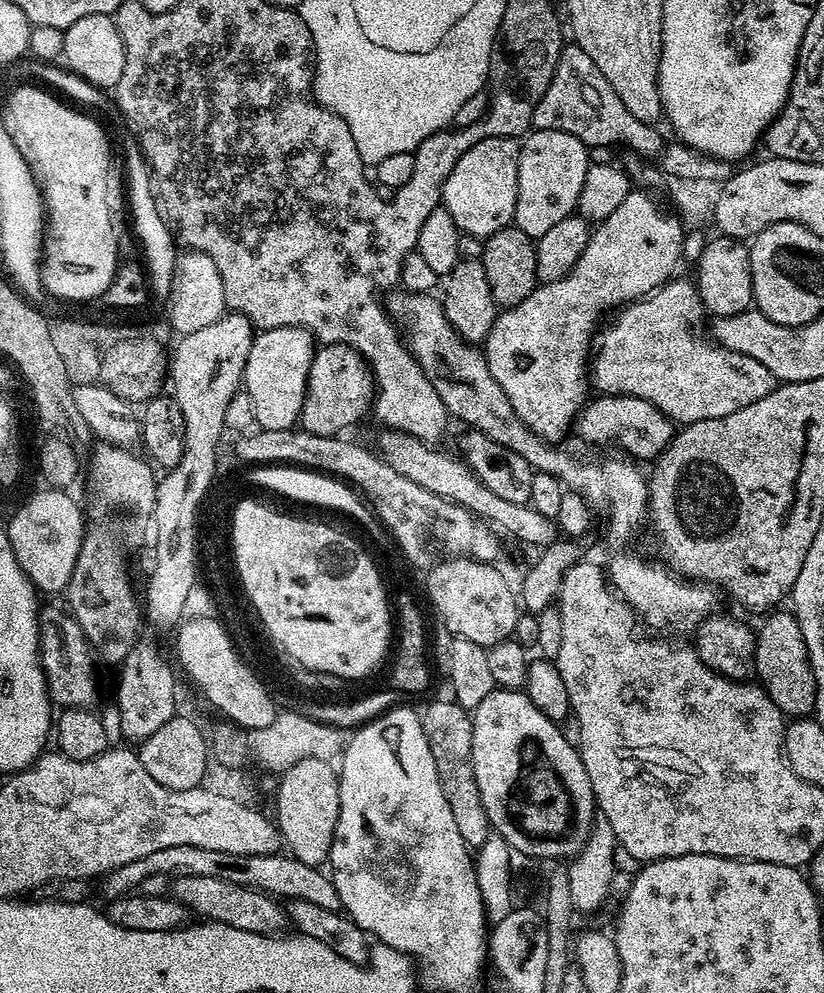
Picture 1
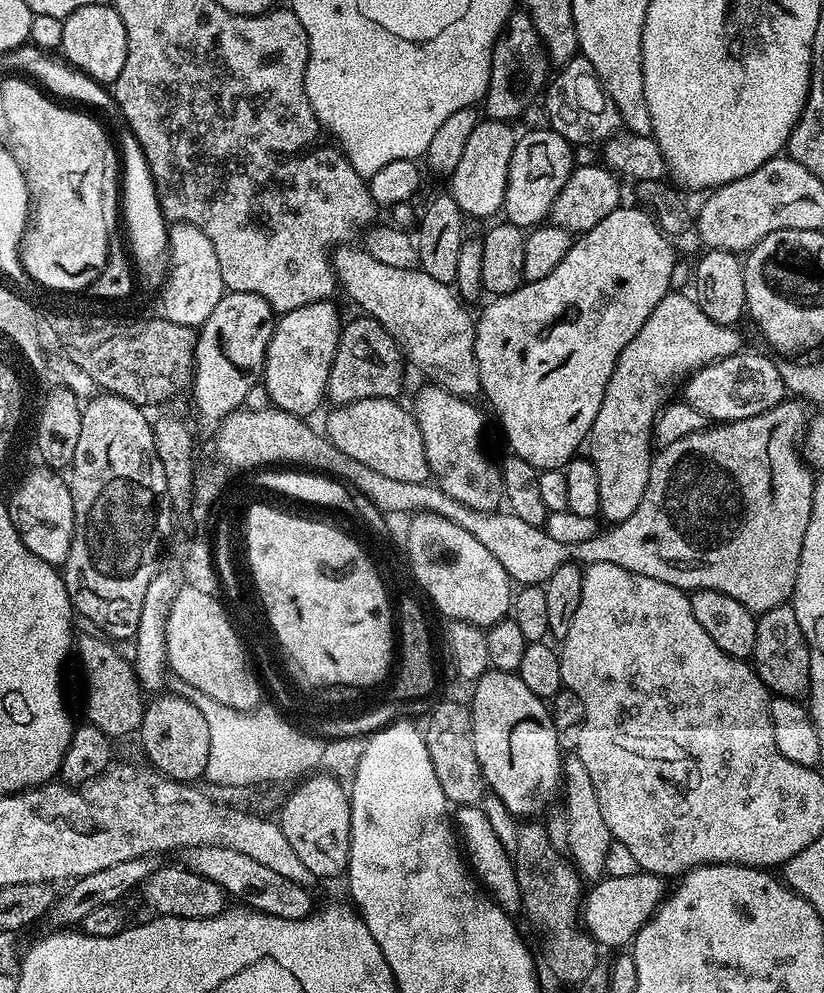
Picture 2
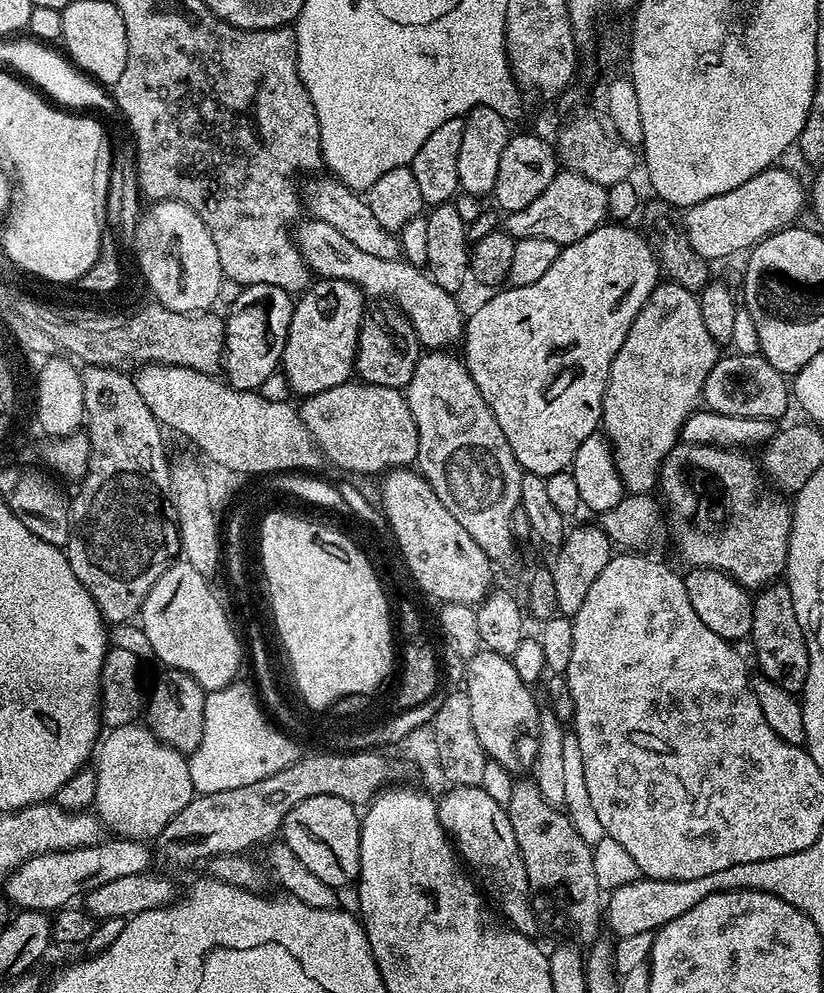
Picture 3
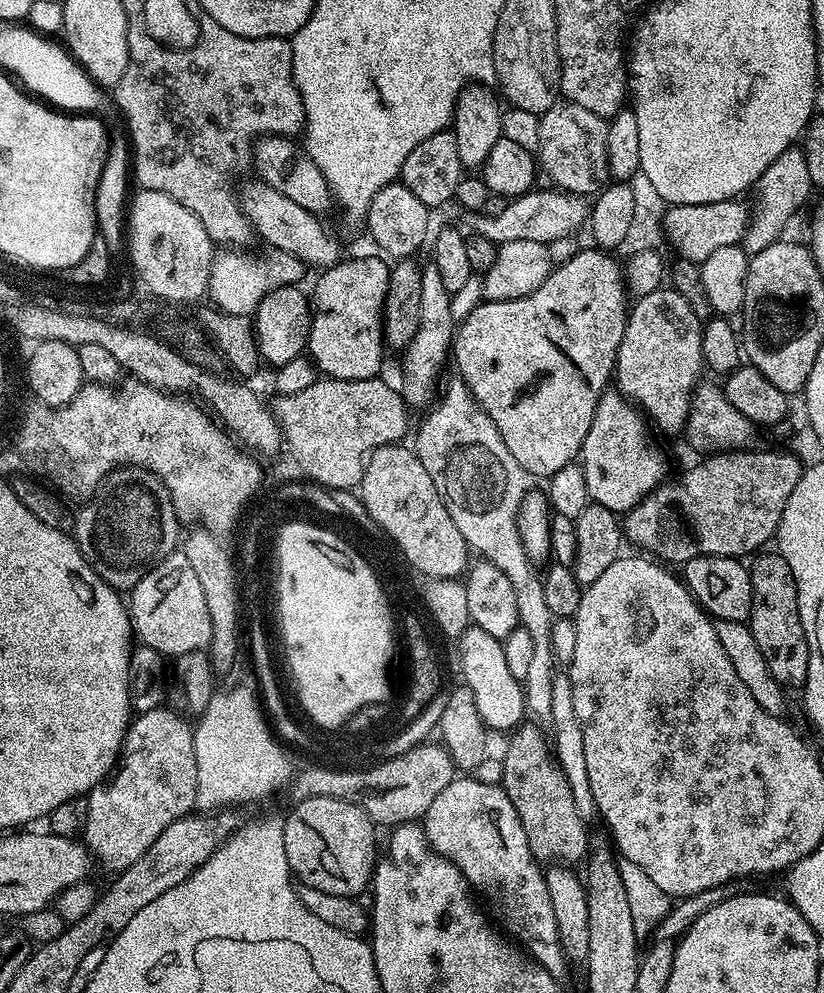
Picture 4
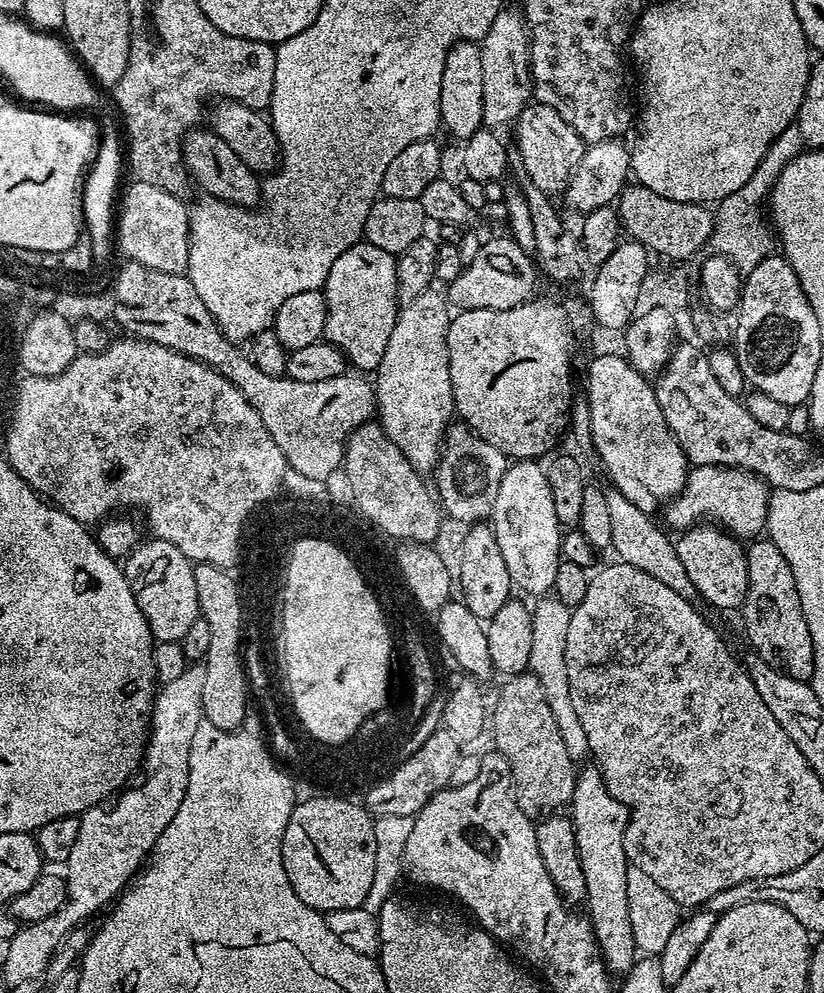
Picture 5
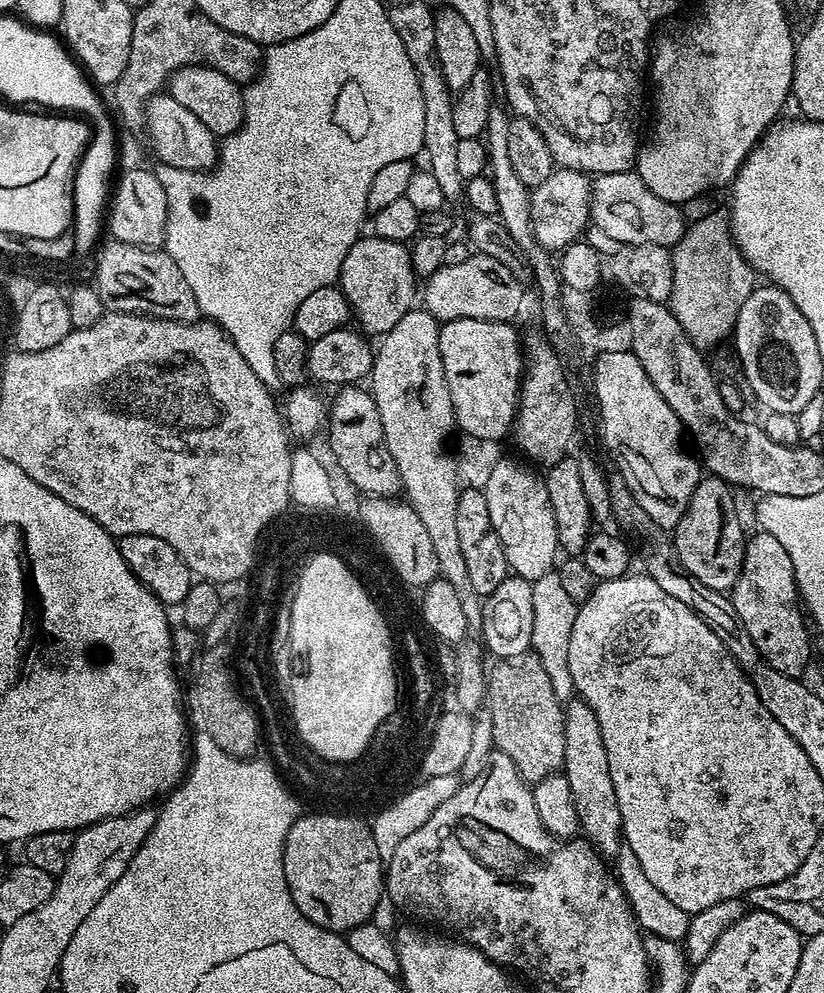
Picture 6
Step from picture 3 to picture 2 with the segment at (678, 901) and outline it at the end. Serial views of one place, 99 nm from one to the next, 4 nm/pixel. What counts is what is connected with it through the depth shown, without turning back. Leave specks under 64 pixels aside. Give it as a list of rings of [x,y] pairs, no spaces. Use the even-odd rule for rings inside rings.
[[[637,871],[632,875],[598,880],[585,895],[582,904],[582,922],[585,931],[601,947],[627,947],[663,903],[666,895],[665,881],[652,873]]]

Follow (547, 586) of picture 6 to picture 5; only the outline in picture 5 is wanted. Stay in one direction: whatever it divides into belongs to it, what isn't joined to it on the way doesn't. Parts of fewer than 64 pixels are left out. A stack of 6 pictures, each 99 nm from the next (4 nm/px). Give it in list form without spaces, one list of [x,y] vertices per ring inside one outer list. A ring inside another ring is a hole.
[[[548,594],[535,601],[532,608],[528,671],[534,678],[538,678],[538,682],[542,682],[542,691],[546,694],[546,702],[554,714],[559,732],[562,733],[562,743],[565,744],[566,751],[570,753],[573,762],[580,762],[589,755],[589,750],[586,730],[574,710],[574,701],[570,699],[570,677],[566,674],[566,634],[570,631],[571,617],[572,609],[555,595]]]

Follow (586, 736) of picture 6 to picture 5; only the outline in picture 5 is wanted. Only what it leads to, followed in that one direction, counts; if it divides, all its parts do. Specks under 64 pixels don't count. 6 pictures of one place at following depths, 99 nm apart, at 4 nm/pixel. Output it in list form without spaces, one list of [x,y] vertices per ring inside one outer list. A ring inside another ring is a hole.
[[[588,762],[583,767],[576,774],[570,819],[574,826],[578,862],[582,862],[582,874],[586,878],[586,898],[584,899],[586,915],[592,923],[600,953],[609,973],[627,974],[638,959],[638,951],[630,926],[629,899],[626,896],[629,863],[626,858],[624,839],[629,810],[618,798],[614,798],[614,794],[606,790],[606,782],[595,763]]]

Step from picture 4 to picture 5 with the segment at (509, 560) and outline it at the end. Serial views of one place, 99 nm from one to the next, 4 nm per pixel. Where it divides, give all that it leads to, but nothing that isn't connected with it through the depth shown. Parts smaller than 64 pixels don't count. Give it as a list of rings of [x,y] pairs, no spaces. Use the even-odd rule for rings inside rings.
[[[453,423],[445,434],[440,459],[434,472],[436,494],[443,508],[460,522],[479,523],[487,519],[493,510],[500,482],[508,467],[508,458],[497,447],[491,446],[476,432],[462,423]]]

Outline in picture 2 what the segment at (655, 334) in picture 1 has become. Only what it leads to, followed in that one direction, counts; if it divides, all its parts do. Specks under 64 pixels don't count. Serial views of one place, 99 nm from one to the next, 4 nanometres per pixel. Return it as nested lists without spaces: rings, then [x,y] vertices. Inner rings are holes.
[[[747,350],[715,360],[713,364],[693,372],[687,377],[683,388],[683,399],[712,422],[754,418],[754,414],[762,414],[786,399],[780,364],[768,356],[759,356],[758,353]]]

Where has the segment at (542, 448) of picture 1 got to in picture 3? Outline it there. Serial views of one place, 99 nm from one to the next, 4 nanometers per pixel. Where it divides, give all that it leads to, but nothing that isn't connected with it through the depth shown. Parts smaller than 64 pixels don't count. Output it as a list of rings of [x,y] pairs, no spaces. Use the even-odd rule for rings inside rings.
[[[308,218],[297,223],[294,239],[302,258],[317,277],[325,280],[348,280],[357,284],[368,298],[393,296],[396,299],[393,300],[395,307],[412,323],[421,349],[448,350],[453,347],[451,344],[455,340],[457,343],[463,337],[466,316],[465,313],[460,313],[457,297],[442,290],[442,286],[438,286],[438,282],[434,282],[423,267],[416,267],[403,258],[373,258],[370,254],[365,254],[359,246],[353,246],[344,235],[338,234],[334,226],[326,226],[326,222],[321,220]]]

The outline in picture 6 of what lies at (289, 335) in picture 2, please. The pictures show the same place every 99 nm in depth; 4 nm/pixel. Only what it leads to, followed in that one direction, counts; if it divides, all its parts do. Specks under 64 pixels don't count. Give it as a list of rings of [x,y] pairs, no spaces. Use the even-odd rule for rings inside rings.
[[[364,234],[354,242],[354,246],[350,246],[350,254],[342,258],[338,287],[348,300],[348,307],[354,320],[357,320],[355,323],[359,331],[373,337],[380,338],[393,330],[402,316],[414,308],[418,300],[416,283],[418,277],[412,265],[408,244],[390,242],[374,234]]]

